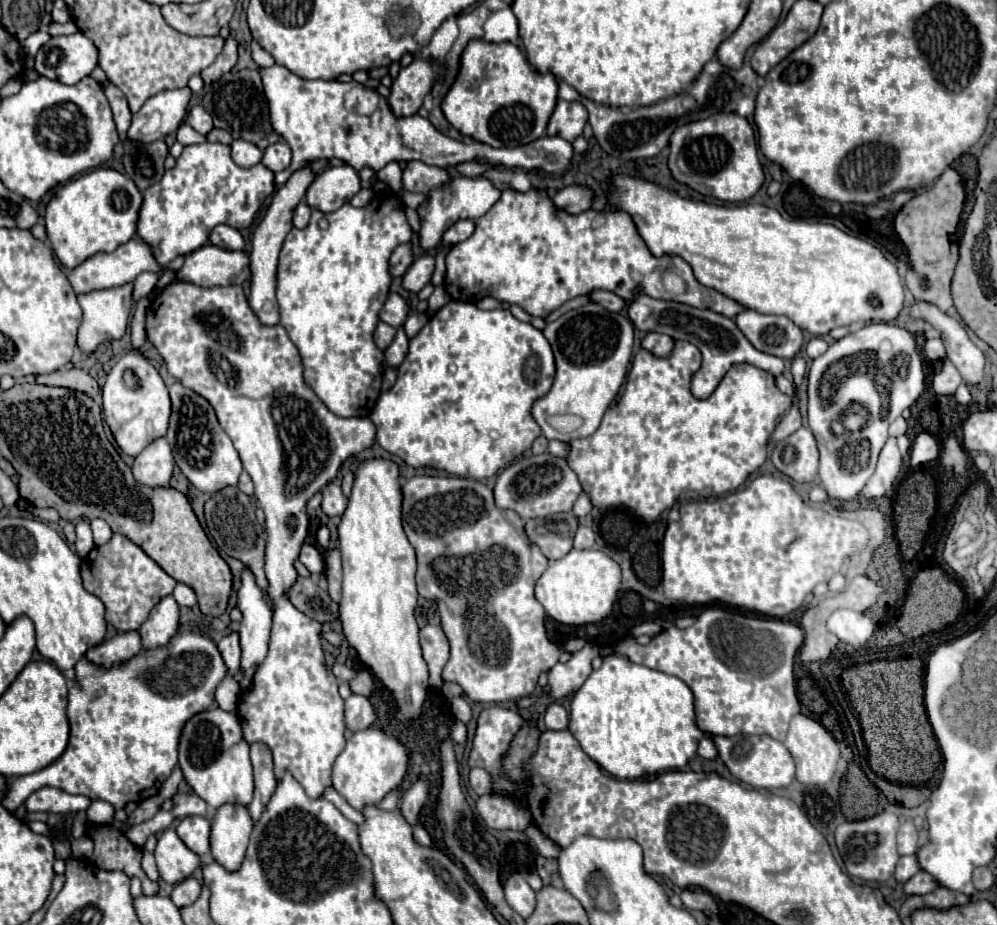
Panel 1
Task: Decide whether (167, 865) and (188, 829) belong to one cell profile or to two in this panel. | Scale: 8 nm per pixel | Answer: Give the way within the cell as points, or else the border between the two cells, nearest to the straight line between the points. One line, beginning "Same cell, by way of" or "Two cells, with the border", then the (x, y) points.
Two cells, with the border (175, 829), (184, 845), (190, 851), (203, 858)

